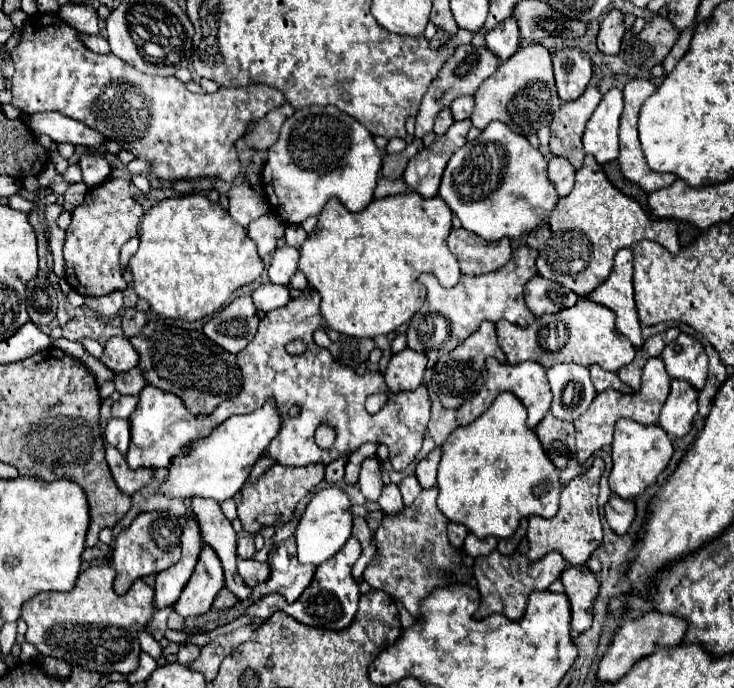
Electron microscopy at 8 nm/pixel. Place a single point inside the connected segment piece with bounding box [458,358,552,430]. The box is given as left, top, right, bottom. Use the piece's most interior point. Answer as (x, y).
(527, 381)

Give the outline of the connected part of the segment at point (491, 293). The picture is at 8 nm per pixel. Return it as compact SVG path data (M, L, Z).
M522 244L512 252L512 260L506 266L498 268L496 272L480 276L462 276L460 282L450 290L442 288L432 274L422 274L418 282L426 288L428 294L424 306L410 320L412 324L408 326L408 346L412 350L424 352L428 356L428 366L434 366L436 352L438 354L452 352L460 342L464 342L470 334L474 334L484 320L490 322L508 320L518 326L532 324L536 318L524 302L524 286L530 278L538 274L536 258L538 252Z

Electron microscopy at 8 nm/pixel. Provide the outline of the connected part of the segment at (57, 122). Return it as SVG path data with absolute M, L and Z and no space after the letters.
M42 112L42 114L34 114L30 116L30 126L34 130L34 134L46 134L50 136L54 142L68 142L74 146L96 146L106 142L106 138L102 134L98 134L92 128L86 128L84 124L80 124L78 120L66 118L58 112Z

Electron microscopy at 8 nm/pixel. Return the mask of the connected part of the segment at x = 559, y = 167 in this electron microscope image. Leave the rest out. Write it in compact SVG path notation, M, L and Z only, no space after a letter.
M554 156L548 162L548 178L552 180L558 196L566 196L574 188L574 174L576 168L570 164L570 160L562 156Z

